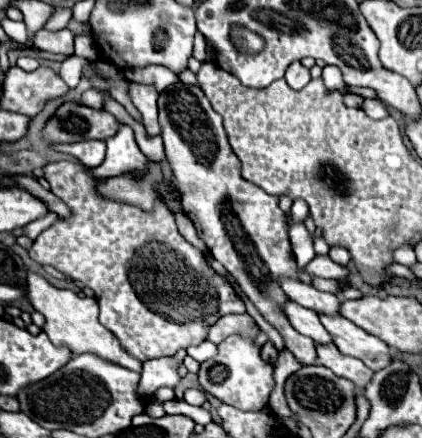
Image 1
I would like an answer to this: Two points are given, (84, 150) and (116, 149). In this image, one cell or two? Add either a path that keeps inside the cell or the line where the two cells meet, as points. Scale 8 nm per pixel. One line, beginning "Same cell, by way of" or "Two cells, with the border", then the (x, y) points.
Two cells, with the border (86, 168), (98, 167), (105, 160), (106, 141)

